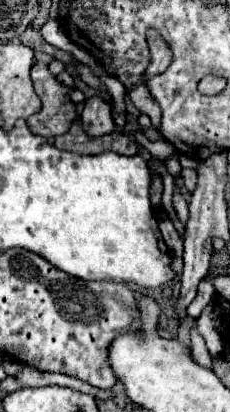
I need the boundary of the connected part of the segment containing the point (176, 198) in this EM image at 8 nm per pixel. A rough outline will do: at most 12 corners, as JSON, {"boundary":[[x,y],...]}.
{"boundary":[[174,185],[172,201],[180,223],[188,223],[188,203]]}

